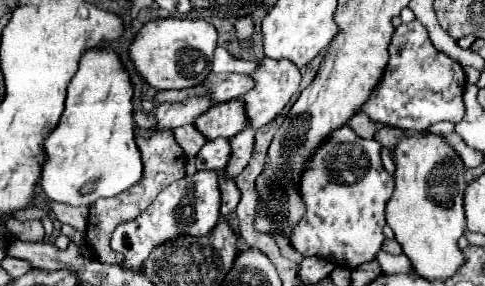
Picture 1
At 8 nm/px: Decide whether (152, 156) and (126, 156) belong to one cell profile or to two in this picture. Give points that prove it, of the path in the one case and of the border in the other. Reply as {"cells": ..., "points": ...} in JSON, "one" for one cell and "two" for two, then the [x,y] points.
{"cells":"two","points":[[116,195],[126,192],[131,186],[142,180],[143,177],[143,159],[139,145],[135,140],[134,131],[136,128]]}

